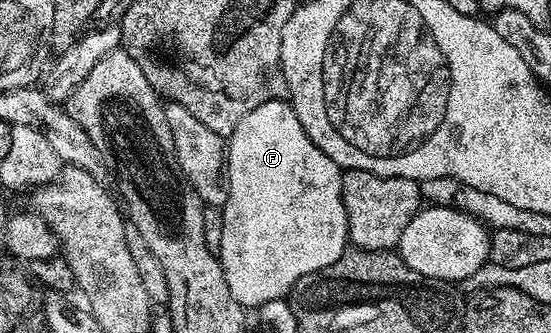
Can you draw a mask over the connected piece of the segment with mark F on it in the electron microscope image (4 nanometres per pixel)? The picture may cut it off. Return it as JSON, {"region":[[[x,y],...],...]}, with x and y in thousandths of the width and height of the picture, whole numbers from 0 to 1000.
{"region":[[[521,297],[479,300],[461,330],[454,330],[454,342],[439,354],[439,366],[432,366],[432,378],[410,420],[410,502],[414,508],[414,592],[403,628],[407,676],[403,679],[403,739],[396,766],[403,823],[410,823],[410,859],[417,859],[417,883],[425,883],[425,895],[443,928],[463,931],[475,919],[475,907],[514,901],[541,844],[555,835],[555,823],[570,823],[599,799],[599,787],[613,787],[613,775],[628,754],[628,736],[633,730],[628,619],[621,607],[621,511],[559,411],[548,366],[541,366],[541,342]]]}

